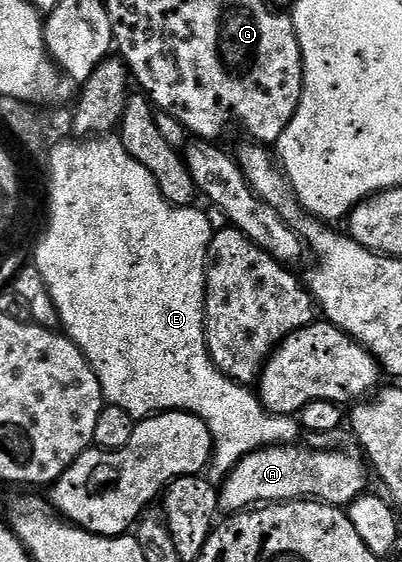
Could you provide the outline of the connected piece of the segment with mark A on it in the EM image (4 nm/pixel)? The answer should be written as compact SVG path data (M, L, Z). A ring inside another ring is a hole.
M263 445L259 451L243 456L221 480L221 510L237 513L255 505L289 503L295 499L313 499L345 508L367 490L368 467L361 458L358 460L346 451L313 451L310 447L294 446Z

